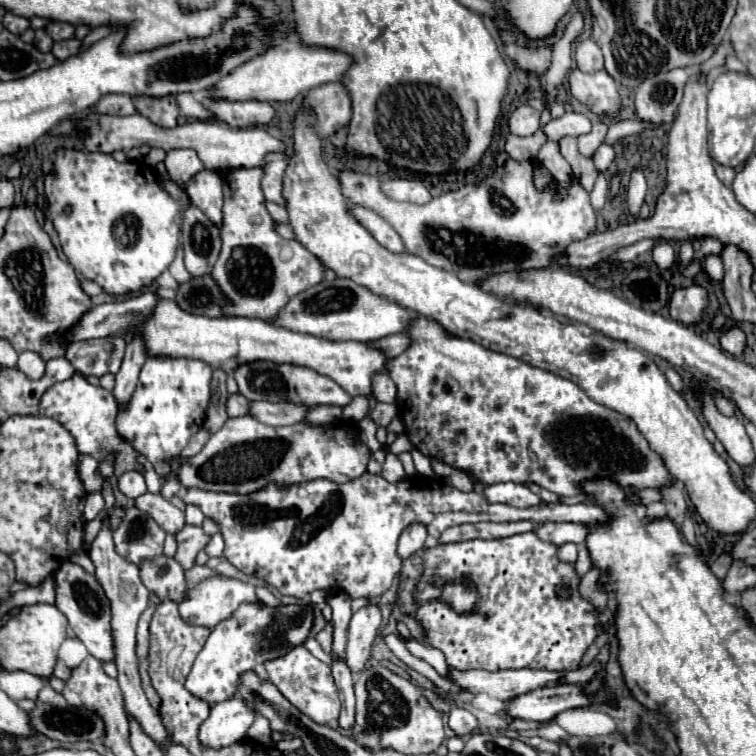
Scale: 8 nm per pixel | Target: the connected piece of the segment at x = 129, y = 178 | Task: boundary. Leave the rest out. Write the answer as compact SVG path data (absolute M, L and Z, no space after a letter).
M56 149L54 171L44 179L48 217L58 231L62 251L76 273L96 281L110 295L126 295L150 287L176 257L181 231L182 203L160 185L152 167L144 163L118 163L108 153Z

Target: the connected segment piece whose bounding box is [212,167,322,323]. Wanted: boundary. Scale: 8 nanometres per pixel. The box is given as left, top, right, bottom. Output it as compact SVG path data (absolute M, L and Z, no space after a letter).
M240 167L222 173L222 251L214 263L212 277L230 299L226 309L230 317L258 317L270 323L296 293L322 281L322 263L302 243L286 241L276 233L276 221L270 217L260 189L262 177L262 167Z

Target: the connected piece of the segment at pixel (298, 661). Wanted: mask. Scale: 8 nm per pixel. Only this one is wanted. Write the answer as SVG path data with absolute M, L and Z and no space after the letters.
M298 645L292 647L286 655L270 659L264 663L264 669L268 673L268 679L280 689L280 693L298 707L304 715L308 715L312 721L320 725L328 725L332 729L338 729L338 715L340 715L340 699L338 689L332 679L330 665L316 659L306 647Z

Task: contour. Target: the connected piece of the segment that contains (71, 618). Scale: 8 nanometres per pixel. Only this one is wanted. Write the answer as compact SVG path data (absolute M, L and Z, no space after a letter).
M64 561L60 565L56 583L58 583L56 607L66 615L70 629L88 647L90 655L94 655L98 661L114 661L114 637L112 637L112 625L110 625L112 613L110 613L110 601L104 595L102 585L96 581L94 575L86 573L80 565L74 565L70 561Z

